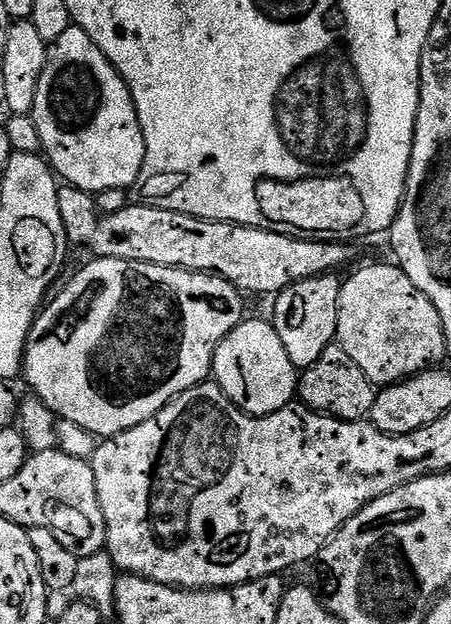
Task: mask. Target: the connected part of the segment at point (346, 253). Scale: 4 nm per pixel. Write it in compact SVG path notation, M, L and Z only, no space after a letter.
M67 185L61 186L58 193L58 213L62 216L62 229L66 229L69 244L73 248L89 247L97 259L138 261L221 275L249 296L275 297L298 281L339 272L339 267L346 266L352 259L352 251L348 248L351 246L344 241L322 243L318 239L283 235L261 227L216 223L212 219L167 211L162 205L129 205L118 213L98 217L93 192Z

